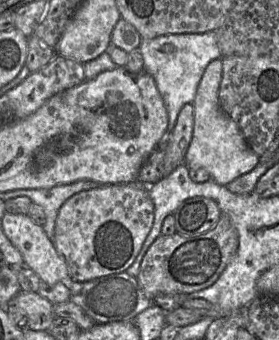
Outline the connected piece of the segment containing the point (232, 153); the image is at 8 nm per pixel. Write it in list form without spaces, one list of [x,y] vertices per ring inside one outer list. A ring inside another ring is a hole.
[[[215,59],[207,65],[192,102],[193,134],[184,164],[189,169],[205,169],[211,180],[225,186],[252,171],[259,163],[259,156],[249,147],[238,125],[220,107],[218,90],[221,78],[222,61]]]

